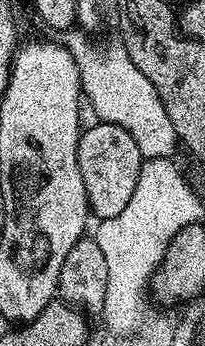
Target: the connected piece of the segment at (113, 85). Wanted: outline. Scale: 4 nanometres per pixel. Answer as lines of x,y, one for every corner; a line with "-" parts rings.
71,31
66,34
67,50
79,68
79,83
82,96
91,104
96,118
105,123
113,123
117,127
125,127
137,147
141,147
144,159
149,157
171,157
177,149
177,138
173,123
169,123
169,115
165,115
165,107
149,79
137,71
133,59
125,51
121,43
115,45
94,45
86,32

